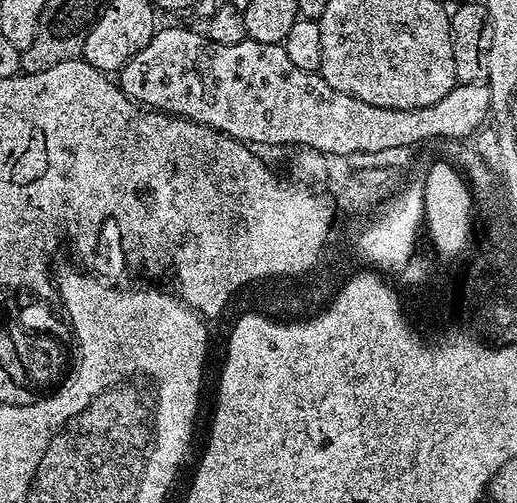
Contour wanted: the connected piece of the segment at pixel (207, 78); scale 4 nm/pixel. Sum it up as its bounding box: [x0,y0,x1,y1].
[119,27,491,157]

